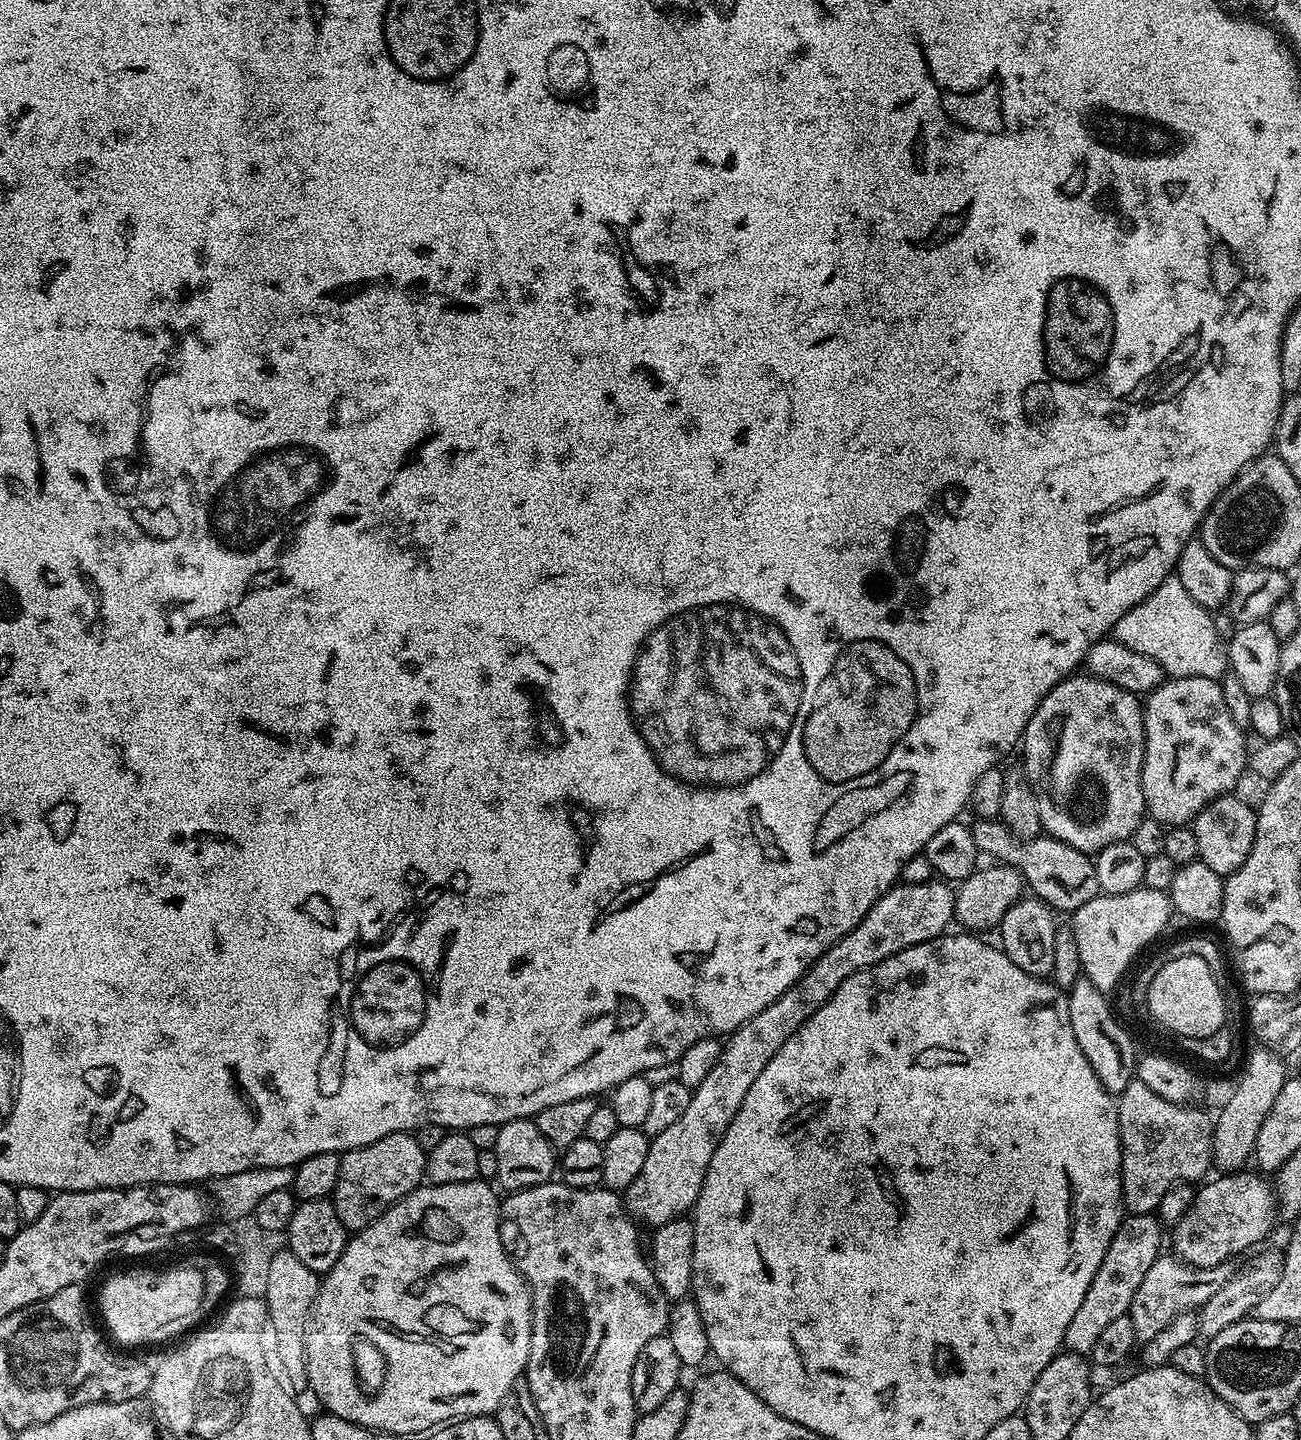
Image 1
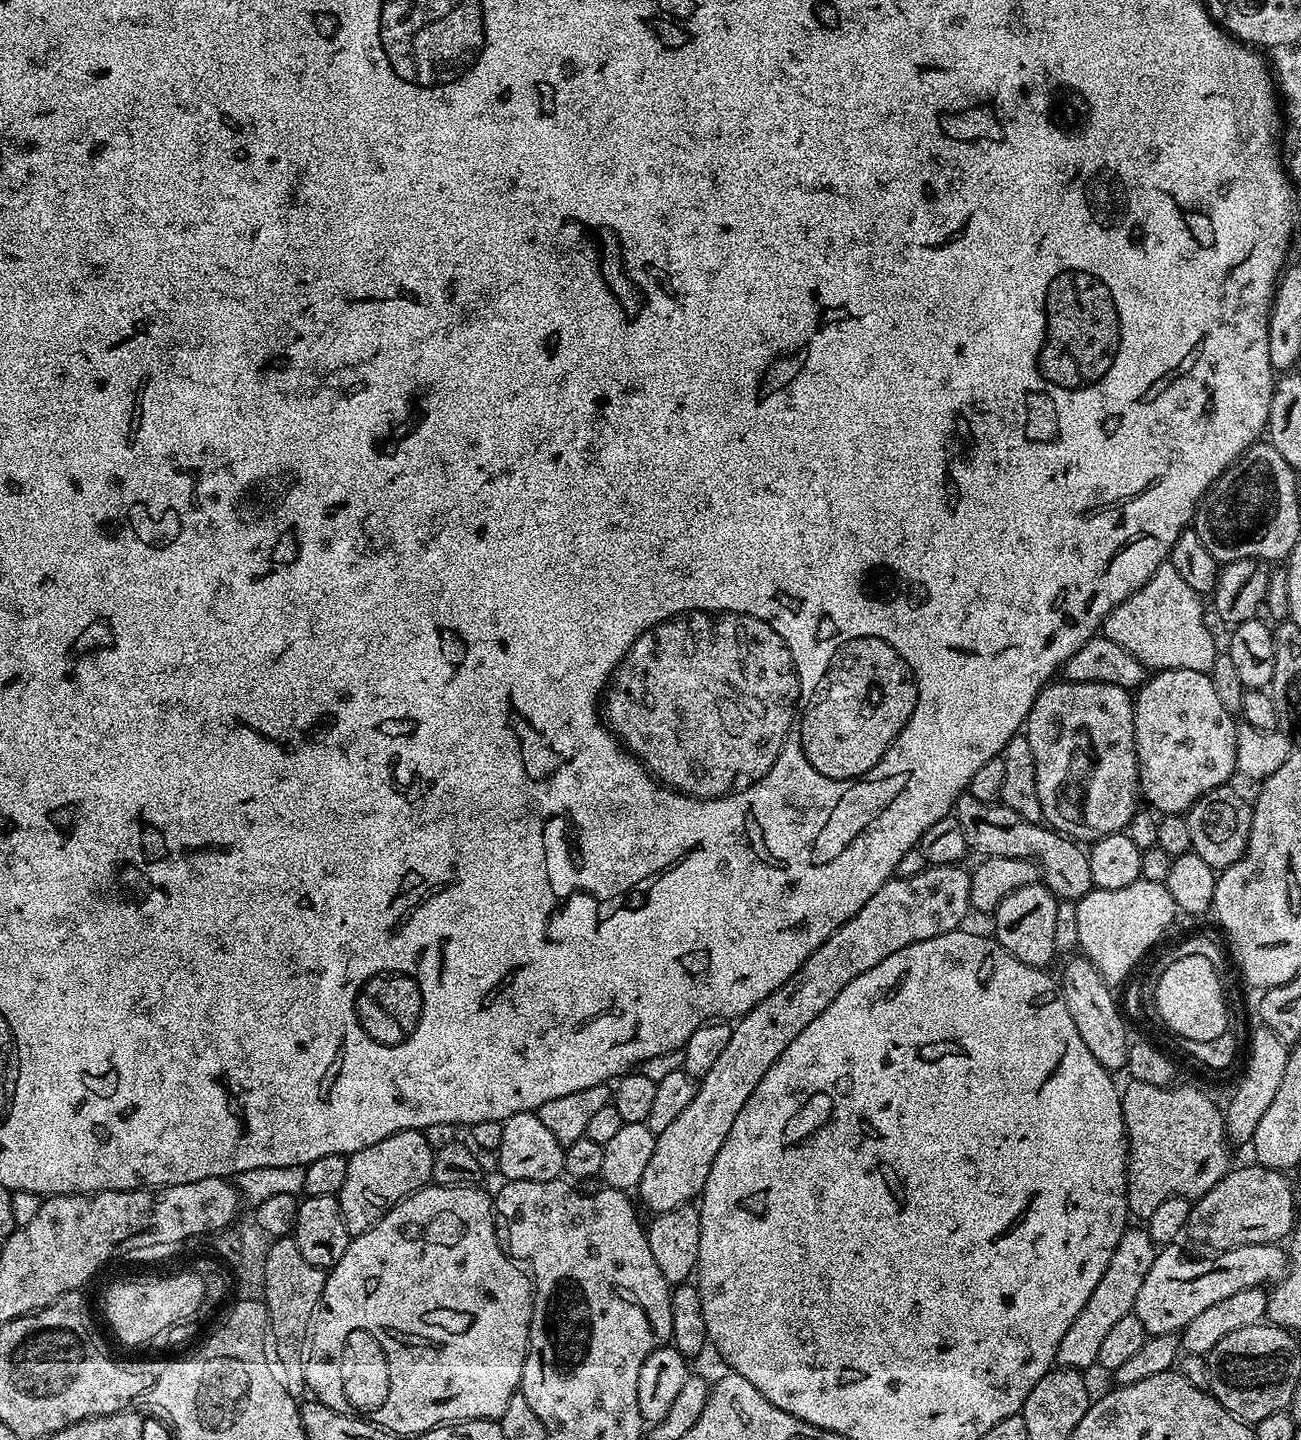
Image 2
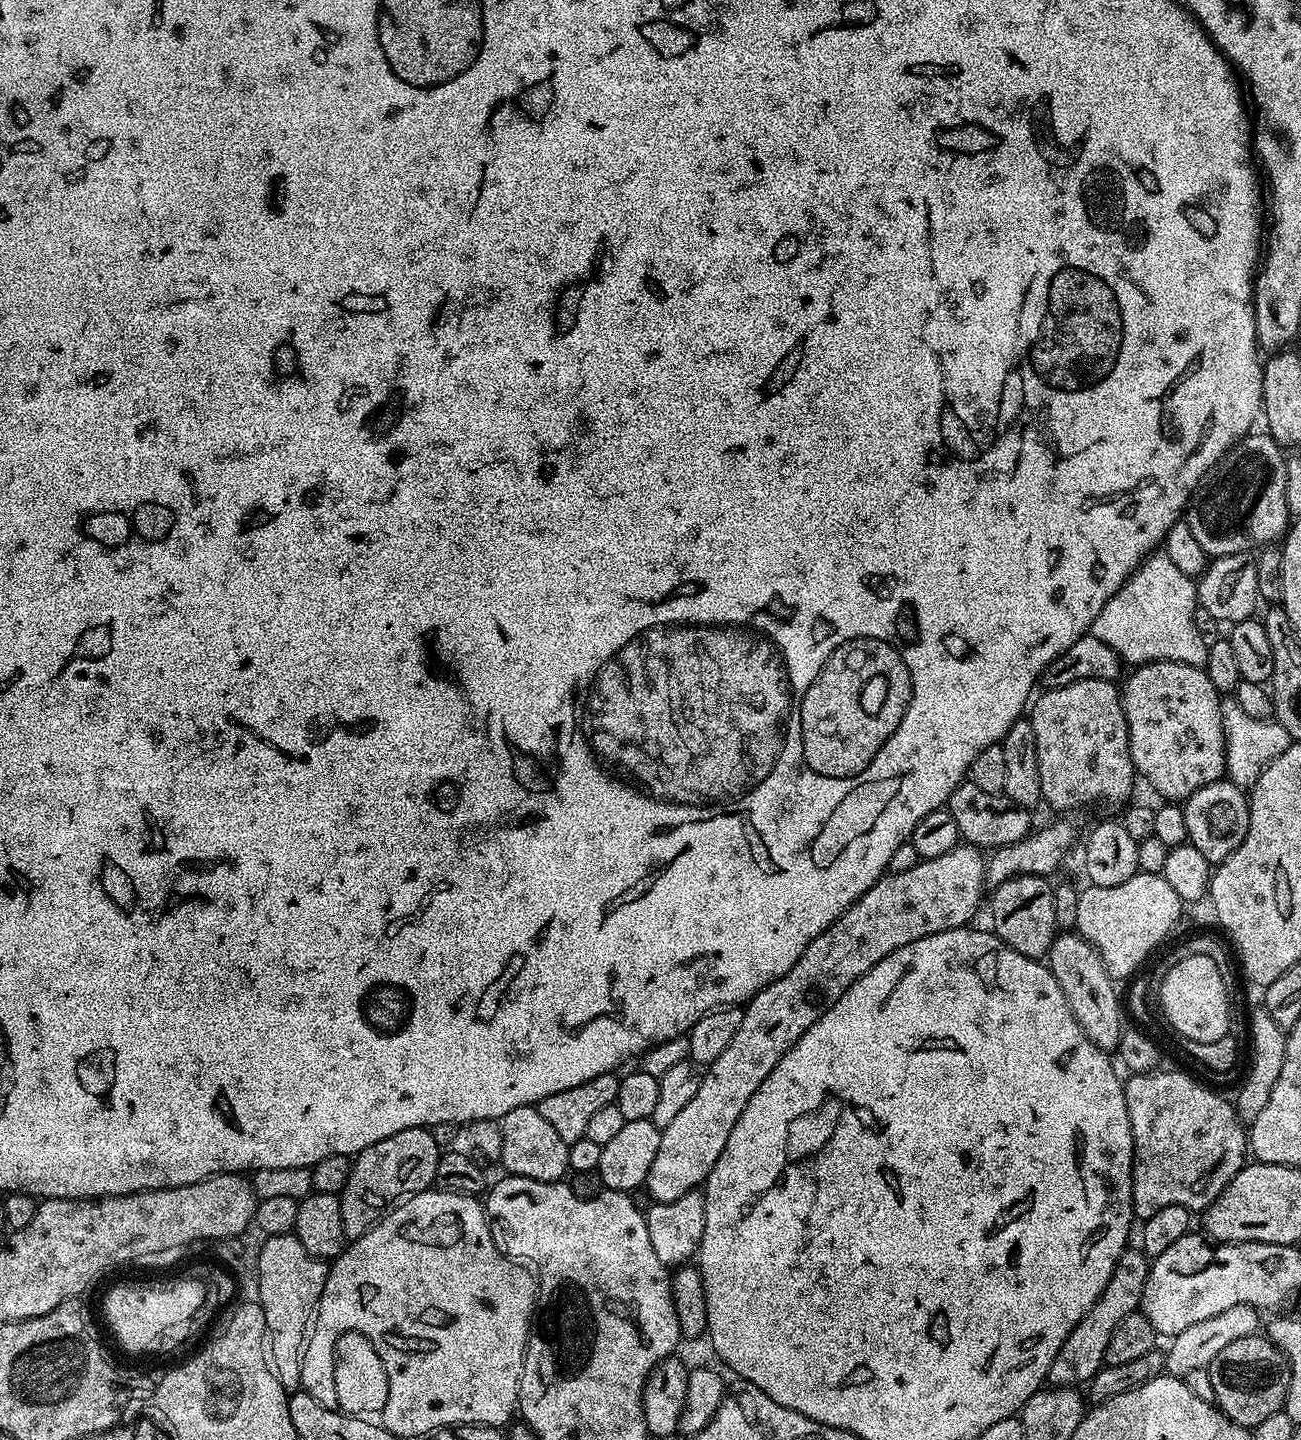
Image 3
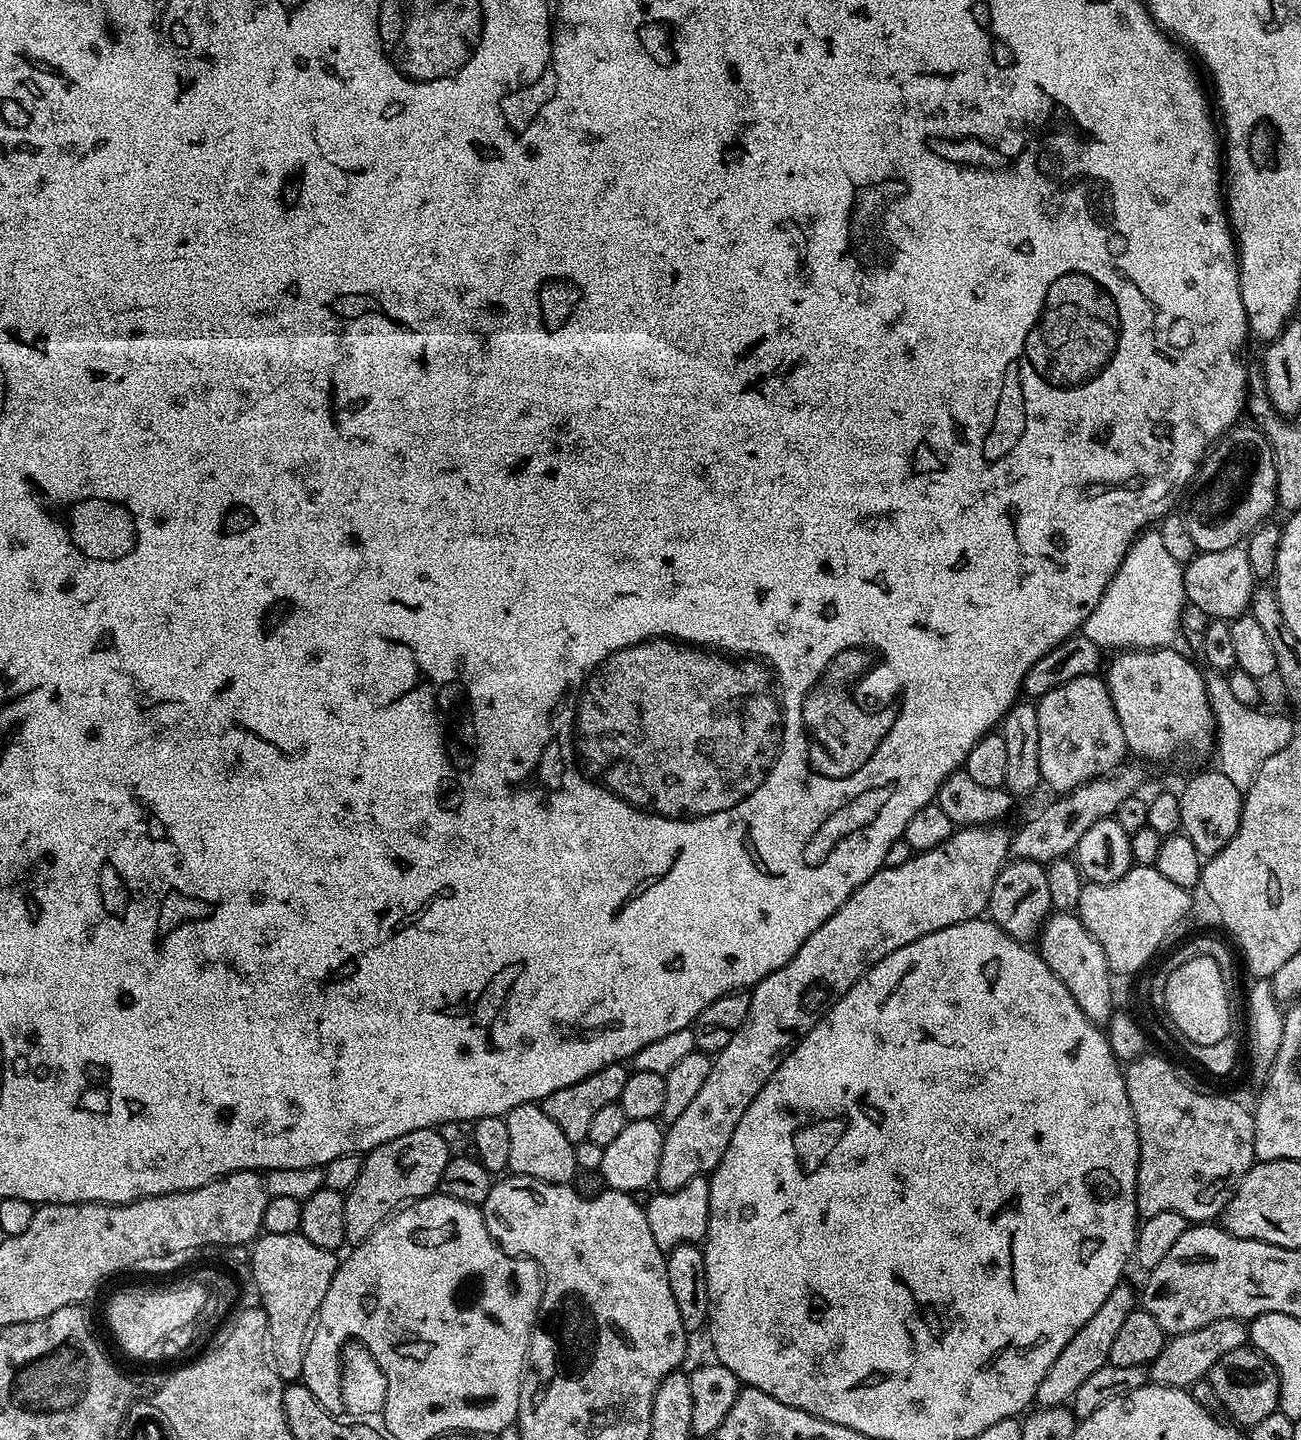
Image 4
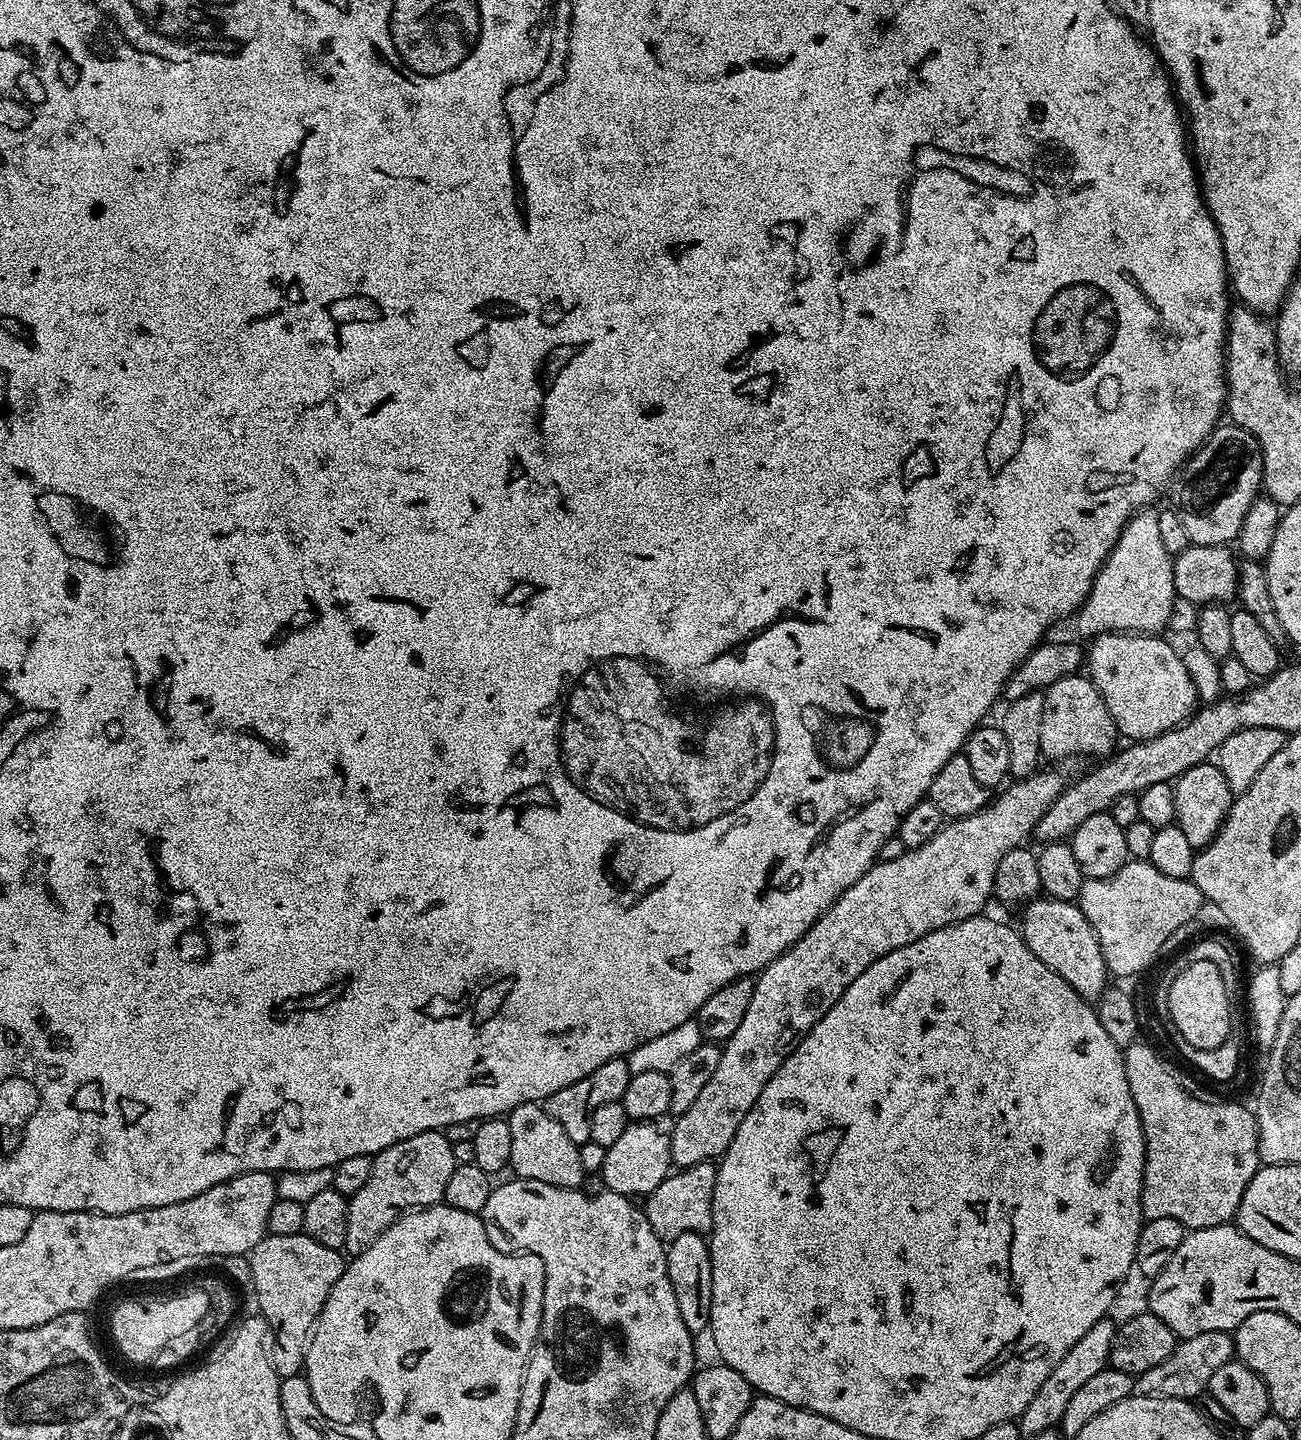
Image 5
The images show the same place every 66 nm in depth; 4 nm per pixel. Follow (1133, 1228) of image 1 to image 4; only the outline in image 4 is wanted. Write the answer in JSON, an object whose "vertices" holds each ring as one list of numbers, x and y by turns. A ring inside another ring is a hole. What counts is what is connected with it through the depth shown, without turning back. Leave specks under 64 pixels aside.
{"vertices":[[1121,1282,1114,1286,1114,1290,1110,1290,1110,1298,1102,1302,1098,1314,1094,1314,1094,1318,1090,1318,1090,1322,1086,1322,1086,1326,1082,1326,1082,1330,1078,1330,1078,1334,1074,1334,1070,1342,1066,1342,1066,1350,1062,1350,1062,1354,1054,1358,1054,1366,1046,1370,1046,1378,1042,1378,1042,1383,1036,1391,1035,1403,1040,1408,1059,1408,1067,1405,1078,1390,1078,1386,1082,1386,1086,1378,1091,1378,1096,1371,1104,1368,1110,1358,1110,1346,1114,1343,1114,1337,1118,1335,1122,1322,1126,1322,1126,1318,1137,1304,1137,1289,1135,1292,1128,1282]]}

